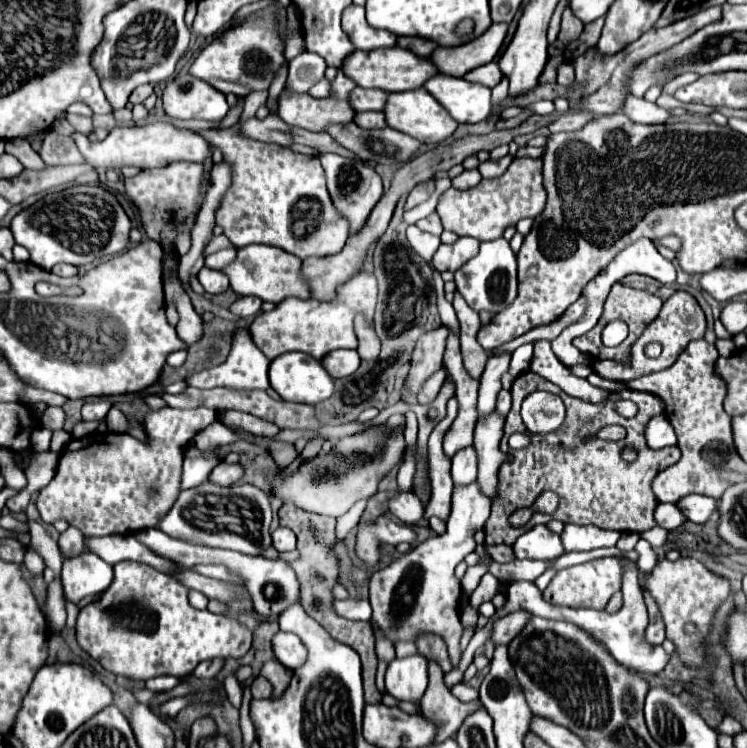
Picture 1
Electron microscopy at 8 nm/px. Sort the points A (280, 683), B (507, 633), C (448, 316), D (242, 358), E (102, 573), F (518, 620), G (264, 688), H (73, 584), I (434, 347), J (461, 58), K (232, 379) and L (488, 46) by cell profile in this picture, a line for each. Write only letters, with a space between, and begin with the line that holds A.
A
B F
C
D K
E H
G
I
J L

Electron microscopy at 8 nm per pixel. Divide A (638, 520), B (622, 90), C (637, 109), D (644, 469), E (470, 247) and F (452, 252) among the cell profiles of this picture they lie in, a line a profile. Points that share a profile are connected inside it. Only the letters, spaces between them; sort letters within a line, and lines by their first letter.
A D
B
C
E F

